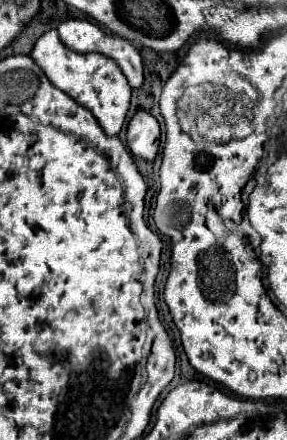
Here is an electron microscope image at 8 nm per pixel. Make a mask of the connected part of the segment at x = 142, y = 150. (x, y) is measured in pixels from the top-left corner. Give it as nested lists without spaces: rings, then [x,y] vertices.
[[[137,110],[127,126],[127,146],[129,150],[145,160],[153,160],[157,154],[155,142],[159,138],[159,122],[147,112],[147,110]]]

